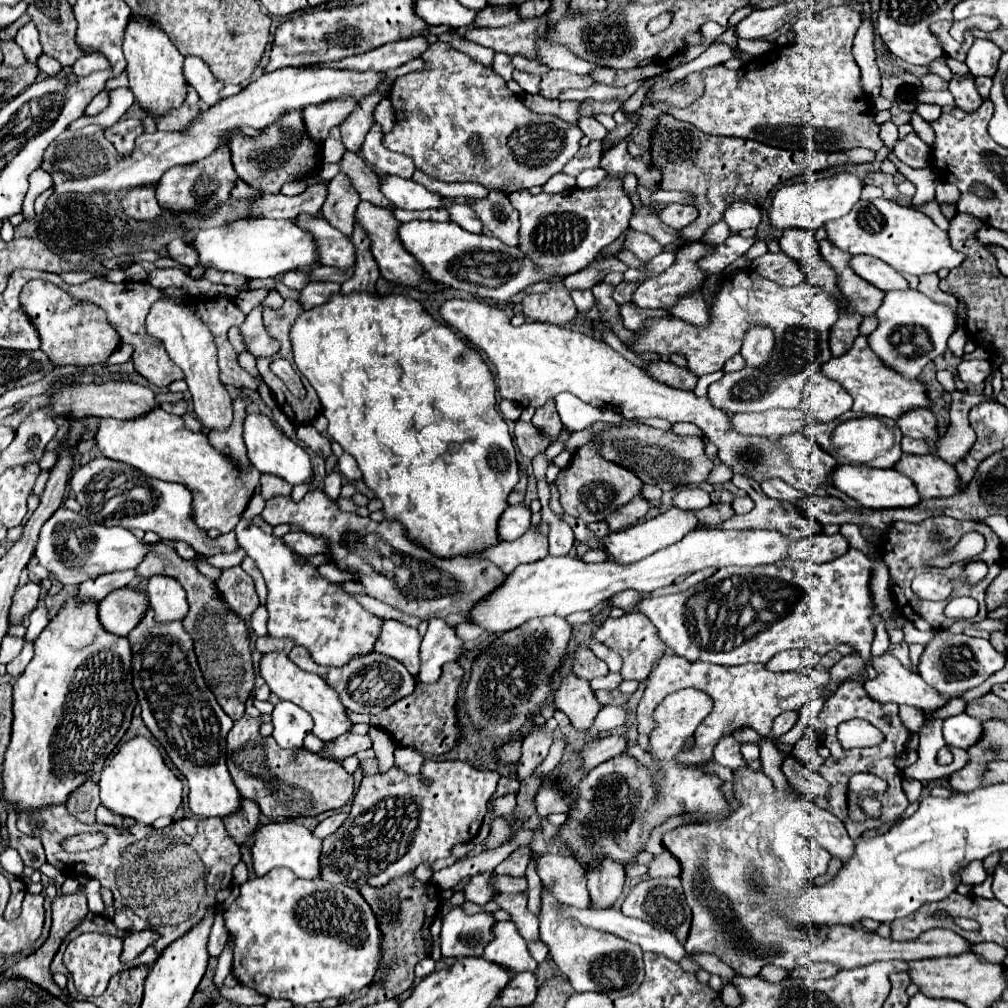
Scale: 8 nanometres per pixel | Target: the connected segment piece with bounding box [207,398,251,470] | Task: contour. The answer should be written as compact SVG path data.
M235 398L231 426L221 432L209 432L207 438L217 450L229 454L241 470L247 470L251 464L247 460L247 448L243 448L243 422L245 422L245 400Z

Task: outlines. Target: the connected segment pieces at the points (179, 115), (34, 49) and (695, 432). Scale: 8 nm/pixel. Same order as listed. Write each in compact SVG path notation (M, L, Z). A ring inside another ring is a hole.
M189 86L187 104L183 104L183 108L175 110L171 116L165 116L163 120L155 120L157 130L161 130L161 132L187 132L189 126L193 124L193 120L197 116L201 116L202 112L203 110L199 108L199 94Z
M27 22L25 26L21 26L15 40L23 48L23 52L27 56L27 62L37 62L37 58L41 56L43 50L41 50L41 44L39 44L39 32L37 32L35 24Z
M675 423L671 426L671 430L675 432L675 434L681 436L702 436L703 433L698 426L695 424L681 424Z

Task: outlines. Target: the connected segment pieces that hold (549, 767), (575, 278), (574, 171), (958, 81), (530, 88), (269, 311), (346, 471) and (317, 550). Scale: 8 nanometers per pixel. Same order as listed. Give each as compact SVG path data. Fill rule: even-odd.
M557 738L557 740L551 744L551 750L549 750L547 758L537 766L537 770L535 770L535 774L533 774L533 776L541 778L541 776L545 776L545 774L553 772L553 770L559 766L561 758L563 758L565 746L567 746L567 740L565 740L565 738Z
M607 256L594 260L581 272L575 272L575 274L567 276L567 280L563 280L563 286L569 292L571 290L591 290L593 286L603 281L602 275L609 274L609 272L624 273L625 270L627 270L627 266L616 256Z
M591 142L585 148L579 148L579 152L565 164L563 172L569 176L577 176L585 168L597 168L601 160L601 142Z
M953 76L953 80L949 82L949 92L955 98L955 106L961 108L967 114L975 112L979 108L979 104L983 102L979 92L977 92L977 88L975 88L973 76L967 76L967 78Z
M515 70L515 72L513 72L513 80L515 80L525 92L529 92L529 94L535 94L535 92L537 92L539 76L535 76L535 74L525 74L525 72L521 72L521 70Z
M295 300L291 302L283 302L281 308L263 308L263 324L267 328L267 332L279 340L283 346L281 346L281 352L277 354L277 358L293 358L293 350L291 342L289 342L289 330L291 330L291 324L295 322L295 316L301 314L301 308Z
M343 452L343 456L339 458L339 472L347 478L347 480L363 480L363 474L355 462L355 458L347 452Z
M293 530L289 532L285 538L285 544L289 544L289 548L293 548L295 552L299 552L301 556L315 556L315 554L325 554L329 550L327 540L307 534L303 530Z

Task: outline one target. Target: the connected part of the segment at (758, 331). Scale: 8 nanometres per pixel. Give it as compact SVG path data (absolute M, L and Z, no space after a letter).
M761 324L751 326L745 332L741 356L745 358L747 366L763 366L763 364L767 364L767 360L771 356L773 344L775 344L775 336L773 336L771 328L761 326Z

